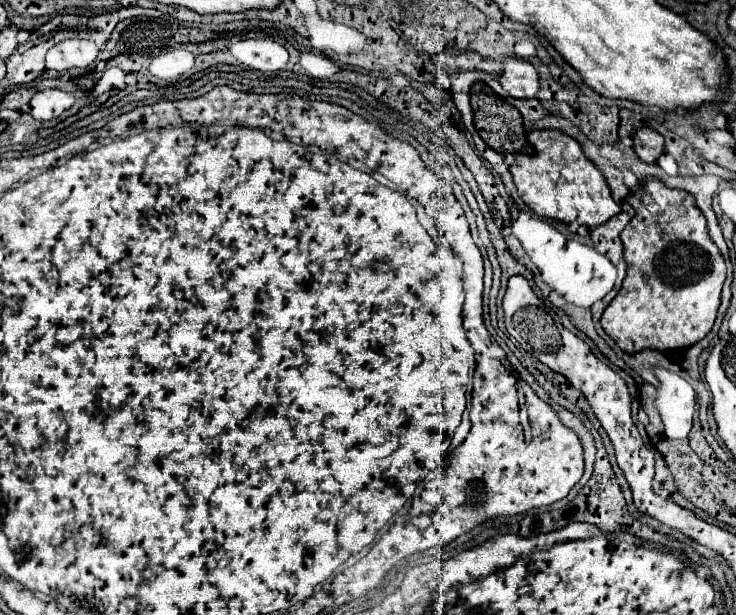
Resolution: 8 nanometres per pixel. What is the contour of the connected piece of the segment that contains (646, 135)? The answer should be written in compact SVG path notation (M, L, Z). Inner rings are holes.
M639 128L633 134L633 150L643 162L655 162L663 154L663 136L653 128Z

